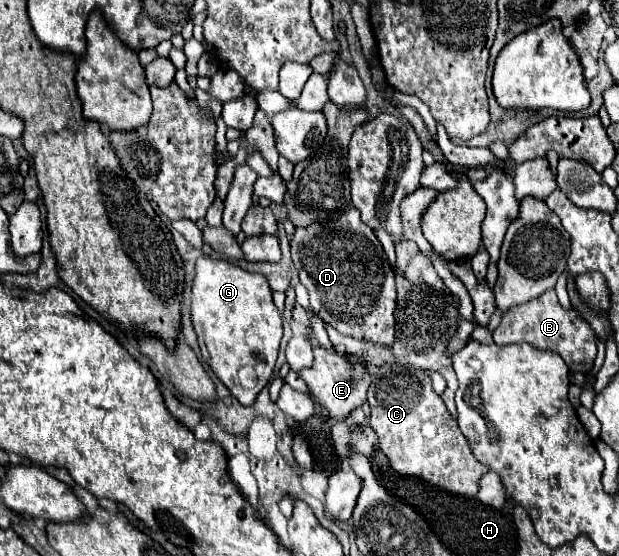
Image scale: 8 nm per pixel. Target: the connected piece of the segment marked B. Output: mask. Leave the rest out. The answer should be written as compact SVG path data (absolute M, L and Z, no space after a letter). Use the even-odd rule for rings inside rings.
M555 290L543 292L539 298L531 300L529 304L519 304L519 306L509 308L503 314L501 324L493 332L493 340L495 344L501 344L501 346L515 344L515 342L527 342L539 350L553 350L567 362L569 370L583 372L583 374L591 372L593 360L595 360L593 356L597 352L595 332L591 330L591 326L575 310L565 312L557 300Z

